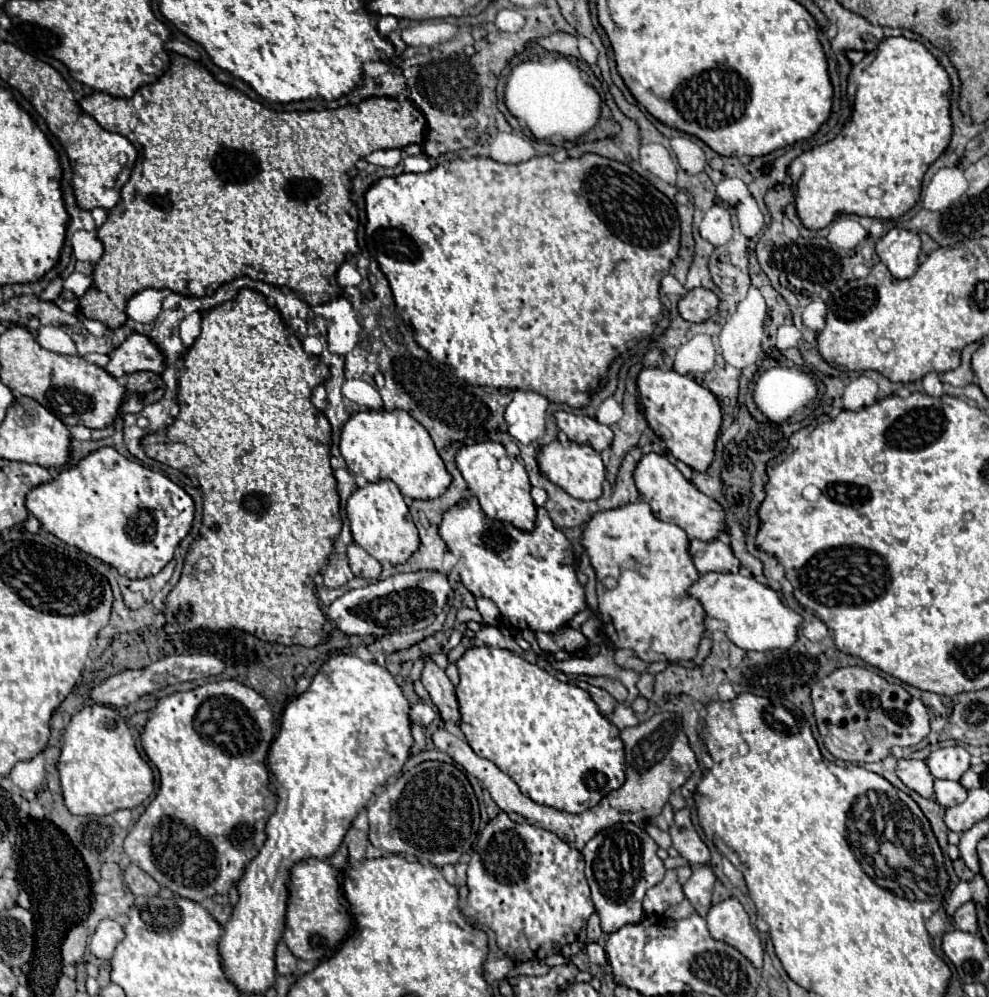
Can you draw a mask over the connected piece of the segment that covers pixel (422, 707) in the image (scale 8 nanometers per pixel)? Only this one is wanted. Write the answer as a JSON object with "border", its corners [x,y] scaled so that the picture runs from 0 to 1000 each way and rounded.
{"border":[[[423,703],[423,705],[417,707],[417,711],[415,711],[415,721],[417,721],[417,725],[429,727],[429,729],[433,729],[433,727],[441,721],[441,717],[443,717],[443,713],[439,711],[439,707],[437,707],[437,705],[429,705],[429,703]]]}

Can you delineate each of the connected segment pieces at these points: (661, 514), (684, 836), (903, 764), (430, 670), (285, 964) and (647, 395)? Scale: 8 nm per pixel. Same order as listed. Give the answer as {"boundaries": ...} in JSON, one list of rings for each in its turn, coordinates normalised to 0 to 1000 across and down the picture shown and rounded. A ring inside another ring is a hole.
{"boundaries":[[[[655,454],[649,458],[649,462],[645,464],[643,472],[641,472],[641,482],[645,492],[649,494],[651,503],[657,505],[661,517],[667,523],[677,523],[684,525],[686,529],[690,529],[698,541],[708,541],[708,543],[720,543],[724,541],[730,533],[734,533],[734,515],[730,511],[730,507],[712,496],[710,492],[706,492],[700,482],[696,482],[686,470],[684,466],[679,466],[673,456],[665,456],[665,454]]],[[[696,809],[684,813],[681,829],[677,829],[677,838],[679,838],[679,848],[688,854],[692,862],[698,864],[698,868],[718,864],[718,854],[714,846],[708,842],[708,838],[704,836]]],[[[910,761],[906,767],[906,775],[912,785],[936,801],[944,799],[944,777],[938,773],[936,763],[928,761]]],[[[429,659],[429,663],[431,663],[431,669],[427,675],[427,685],[437,699],[437,705],[443,709],[449,725],[457,725],[459,729],[463,729],[465,709],[463,709],[463,701],[459,695],[459,687],[451,679],[449,671],[445,671],[435,659]]],[[[281,944],[281,950],[279,950],[279,974],[283,978],[293,978],[299,974],[299,960],[295,958],[295,954],[289,950],[287,944]]],[[[651,370],[645,376],[645,392],[647,404],[653,412],[653,422],[661,434],[671,438],[675,452],[702,472],[716,472],[730,428],[730,410],[724,396],[696,376],[669,370]]]]}

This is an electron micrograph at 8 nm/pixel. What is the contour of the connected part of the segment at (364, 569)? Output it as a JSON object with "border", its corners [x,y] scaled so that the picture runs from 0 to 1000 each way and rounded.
{"border":[[[356,545],[352,549],[352,561],[354,561],[354,571],[360,579],[382,581],[382,577],[386,575],[386,567],[378,559],[374,559],[366,549],[362,549],[360,545]]]}

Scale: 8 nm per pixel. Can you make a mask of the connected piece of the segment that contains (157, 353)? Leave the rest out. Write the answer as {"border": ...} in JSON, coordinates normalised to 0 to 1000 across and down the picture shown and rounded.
{"border":[[[133,334],[117,352],[111,354],[107,372],[115,378],[123,378],[135,372],[166,372],[166,354],[160,346],[144,334]]]}

